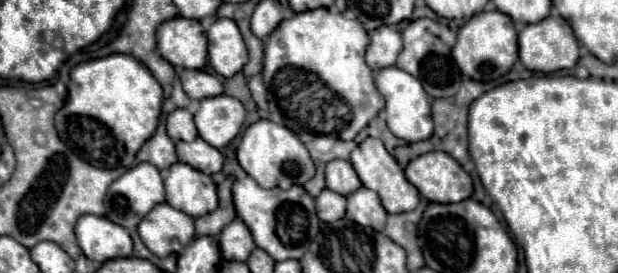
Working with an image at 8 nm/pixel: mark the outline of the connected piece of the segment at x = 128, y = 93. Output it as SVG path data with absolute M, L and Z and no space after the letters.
M109 54L77 64L71 70L67 90L69 96L61 112L65 112L65 116L69 116L69 112L73 112L73 116L89 116L89 120L105 124L105 128L125 144L125 160L135 160L141 146L157 128L163 104L161 84L137 58L129 54Z

